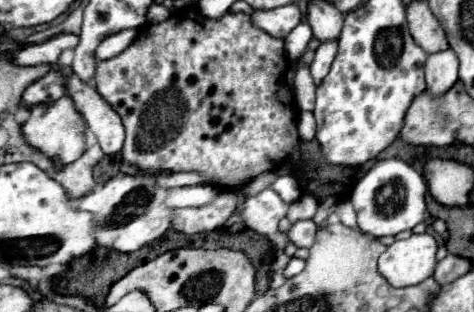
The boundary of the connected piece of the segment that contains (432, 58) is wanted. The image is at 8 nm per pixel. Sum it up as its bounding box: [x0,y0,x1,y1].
[426,49,458,95]

